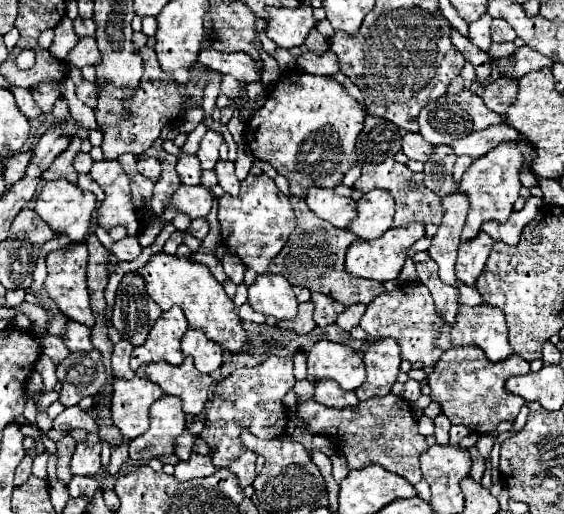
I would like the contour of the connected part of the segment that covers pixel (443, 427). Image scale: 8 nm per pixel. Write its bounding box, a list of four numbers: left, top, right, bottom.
[433,413,451,443]

